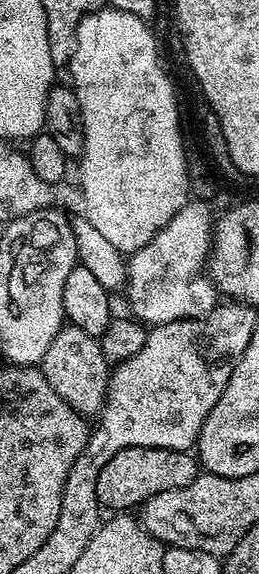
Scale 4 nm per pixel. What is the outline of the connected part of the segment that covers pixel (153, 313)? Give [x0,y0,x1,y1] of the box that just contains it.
[124,201,220,327]

